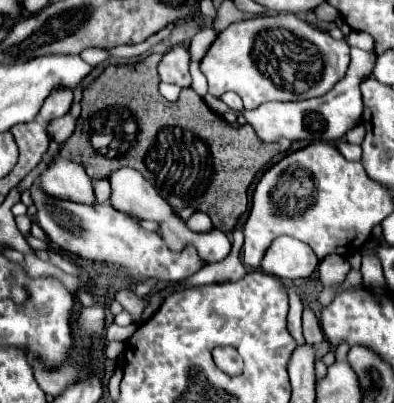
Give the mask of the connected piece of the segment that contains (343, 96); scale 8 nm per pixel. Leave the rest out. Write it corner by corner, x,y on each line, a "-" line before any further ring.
350,47
350,53
352,63
348,67
348,73
340,83
336,83
336,87
330,93
296,103
270,101
254,111
242,111
246,121
254,127
256,135
262,139
262,143
276,143
280,137
288,141
336,141
344,137
348,129
358,125
362,115
362,95
358,85
362,83
362,79
370,77
376,63
376,55
362,51
358,47

